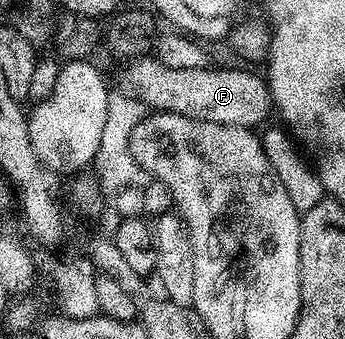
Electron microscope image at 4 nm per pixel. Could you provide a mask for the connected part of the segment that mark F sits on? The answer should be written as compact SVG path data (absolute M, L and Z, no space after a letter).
M155 57L135 59L126 62L124 67L120 86L125 94L157 111L170 111L192 119L206 119L219 125L250 129L260 128L260 123L275 111L268 82L253 71L216 65L199 69L171 69Z

